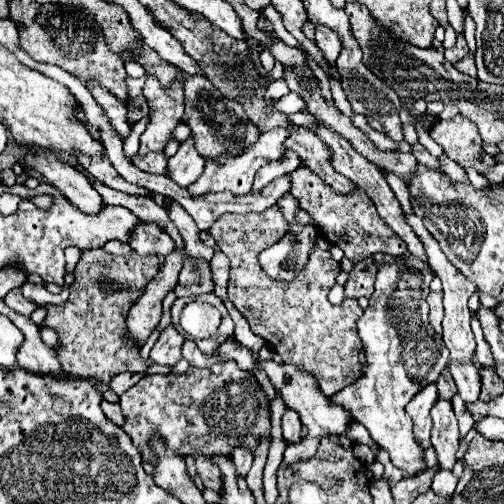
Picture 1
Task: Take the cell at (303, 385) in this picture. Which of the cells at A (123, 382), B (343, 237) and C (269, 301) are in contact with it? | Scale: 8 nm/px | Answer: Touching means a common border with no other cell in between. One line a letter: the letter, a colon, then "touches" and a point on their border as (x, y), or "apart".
A: apart
B: apart
C: touches (312, 374)

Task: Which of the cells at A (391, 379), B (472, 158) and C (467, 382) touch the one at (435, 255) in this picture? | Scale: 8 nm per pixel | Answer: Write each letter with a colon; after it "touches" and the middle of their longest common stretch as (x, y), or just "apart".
A: touches (446, 346)
B: apart
C: touches (461, 361)

